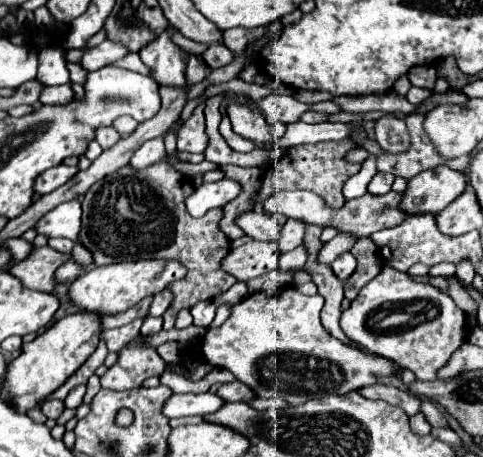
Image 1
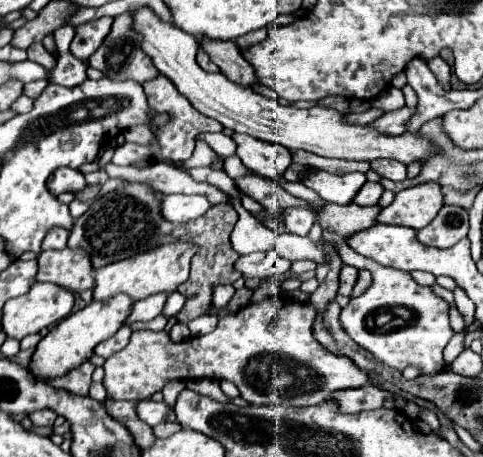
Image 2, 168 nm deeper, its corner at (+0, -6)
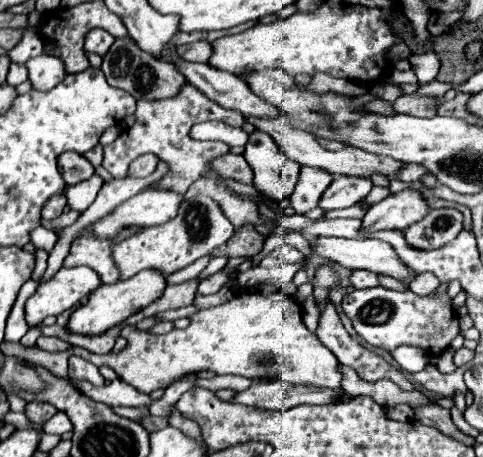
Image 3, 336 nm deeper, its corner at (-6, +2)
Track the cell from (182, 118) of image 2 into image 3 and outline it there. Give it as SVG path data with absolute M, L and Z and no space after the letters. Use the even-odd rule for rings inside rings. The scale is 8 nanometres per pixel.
M184 84L176 96L166 98L166 100L138 100L136 124L132 128L128 128L126 132L122 132L114 144L104 146L102 166L114 178L126 178L126 170L128 170L130 162L136 160L138 156L146 154L146 152L152 152L160 160L170 164L170 172L166 176L162 176L160 188L184 194L190 188L190 184L196 182L198 176L208 170L212 160L216 160L224 154L230 154L228 144L218 141L198 141L190 138L190 128L198 122L204 122L204 120L222 120L230 126L242 126L244 124L244 116L240 116L238 112L216 106L216 102L208 100L204 94L200 94L190 84Z

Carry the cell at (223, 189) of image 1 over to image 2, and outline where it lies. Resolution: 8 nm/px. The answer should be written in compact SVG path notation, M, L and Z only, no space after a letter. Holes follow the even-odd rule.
M170 194L162 198L162 216L174 224L182 224L194 220L210 208L206 196L186 196L186 194Z

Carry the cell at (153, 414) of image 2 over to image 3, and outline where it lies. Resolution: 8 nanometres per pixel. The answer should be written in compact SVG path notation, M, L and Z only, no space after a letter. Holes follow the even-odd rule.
M120 378L104 386L94 386L90 382L80 382L80 380L72 380L72 382L76 382L76 388L80 388L86 396L90 396L96 402L104 402L108 406L146 406L148 408L154 402L148 394L138 392L136 388L132 388Z

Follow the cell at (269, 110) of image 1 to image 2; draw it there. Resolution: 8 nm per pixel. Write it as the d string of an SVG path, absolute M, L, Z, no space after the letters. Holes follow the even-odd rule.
M148 6L134 10L132 28L134 28L134 32L138 32L142 36L140 46L142 46L144 54L152 58L154 66L168 80L172 80L172 84L178 88L178 92L184 94L198 112L218 120L224 128L250 134L264 142L280 144L280 146L288 148L290 152L306 150L306 152L326 156L326 158L364 160L364 162L372 162L376 158L392 158L402 164L412 164L412 162L424 164L430 156L442 154L442 150L436 144L432 144L418 132L404 132L400 136L390 136L390 134L378 132L372 126L348 124L344 120L342 112L326 108L326 106L314 106L310 110L282 106L276 100L270 100L262 94L256 94L250 88L242 88L242 86L230 82L220 72L218 74L204 72L194 60L194 56L196 56L194 44L198 44L196 38L178 30L170 22L162 22Z

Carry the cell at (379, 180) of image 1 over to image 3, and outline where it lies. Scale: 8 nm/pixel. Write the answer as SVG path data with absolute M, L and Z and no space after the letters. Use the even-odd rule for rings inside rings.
M336 176L332 184L326 188L326 192L320 198L320 208L334 210L334 208L348 208L358 204L368 192L372 190L370 178L358 178L358 176Z

